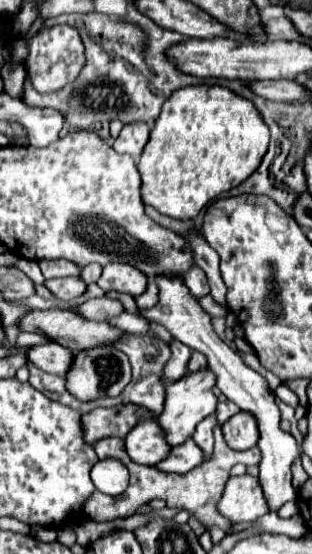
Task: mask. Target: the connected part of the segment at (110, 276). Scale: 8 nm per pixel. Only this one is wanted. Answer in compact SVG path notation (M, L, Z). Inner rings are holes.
M109 263L103 267L103 275L97 285L103 291L129 293L137 297L147 289L147 277L129 263Z

